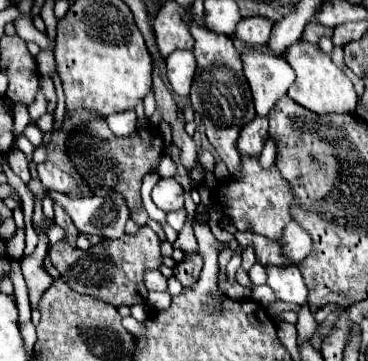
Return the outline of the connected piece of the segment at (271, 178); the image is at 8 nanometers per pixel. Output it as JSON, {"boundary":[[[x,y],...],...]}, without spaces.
{"boundary":[[[243,157],[243,181],[225,181],[219,191],[215,193],[215,201],[223,207],[223,213],[229,215],[239,231],[251,229],[253,233],[265,235],[269,239],[279,239],[283,233],[283,227],[291,223],[289,207],[293,201],[293,193],[289,183],[279,175],[277,167],[261,169],[259,159]]]}

